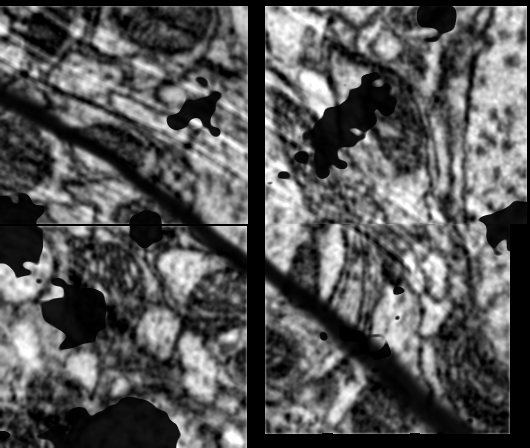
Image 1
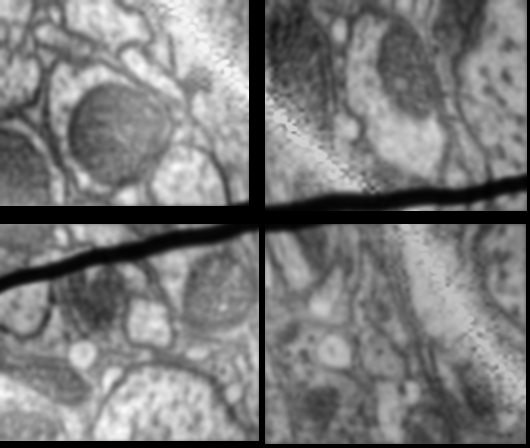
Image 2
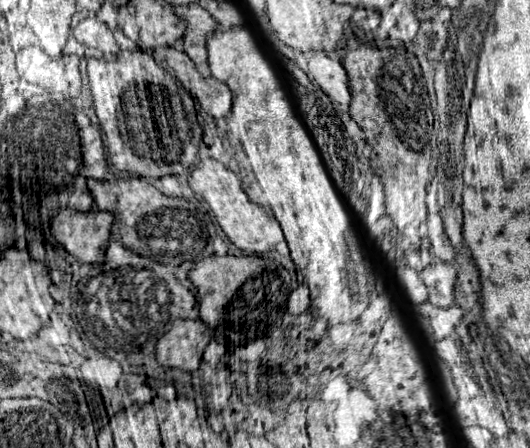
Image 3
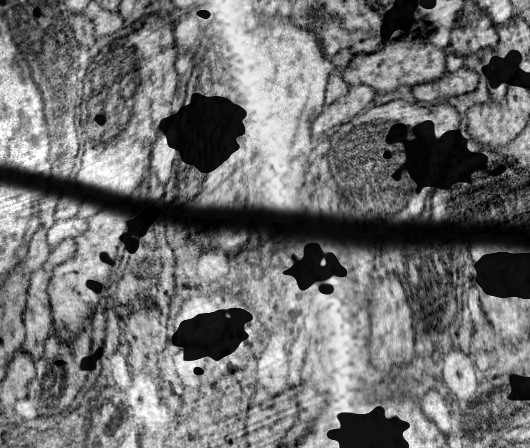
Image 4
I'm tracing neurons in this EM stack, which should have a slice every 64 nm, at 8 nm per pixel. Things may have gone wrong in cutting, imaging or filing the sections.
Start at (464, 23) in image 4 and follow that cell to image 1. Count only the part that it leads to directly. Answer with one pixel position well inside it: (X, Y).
(11, 56)

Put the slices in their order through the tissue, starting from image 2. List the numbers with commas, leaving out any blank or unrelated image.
2, 4, 3, 1

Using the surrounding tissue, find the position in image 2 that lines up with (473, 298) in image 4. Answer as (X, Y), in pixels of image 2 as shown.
(52, 309)

